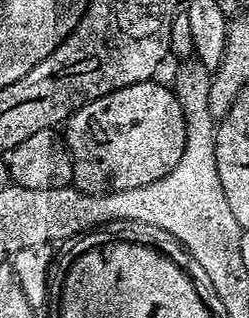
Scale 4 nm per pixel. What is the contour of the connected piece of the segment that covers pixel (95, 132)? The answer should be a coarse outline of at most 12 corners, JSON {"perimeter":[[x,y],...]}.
{"perimeter":[[159,81],[117,89],[65,124],[87,195],[161,181],[187,122]]}

